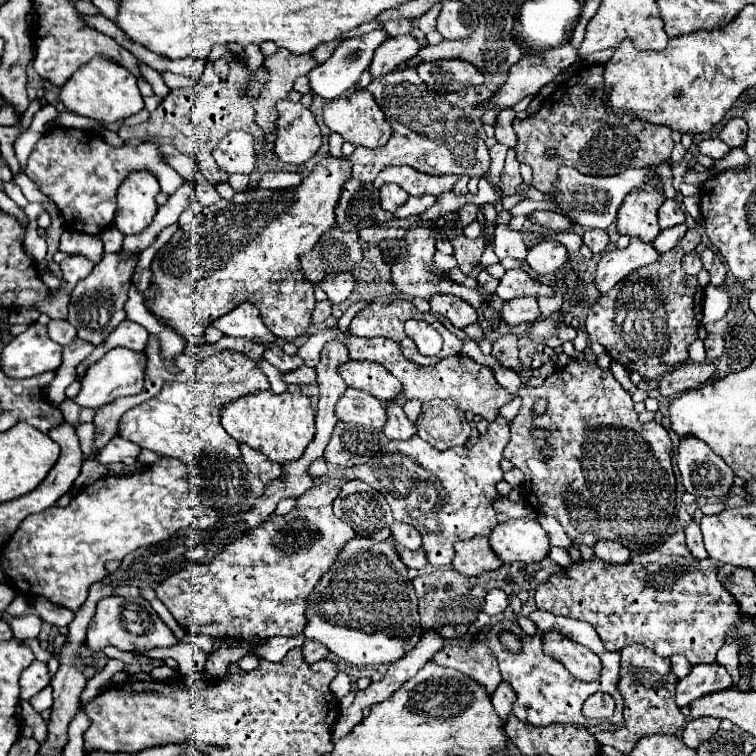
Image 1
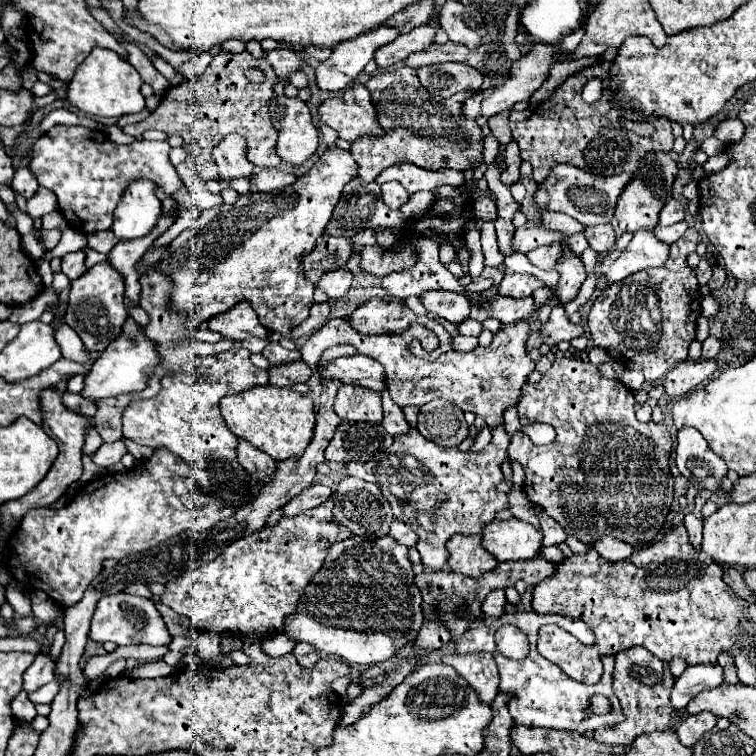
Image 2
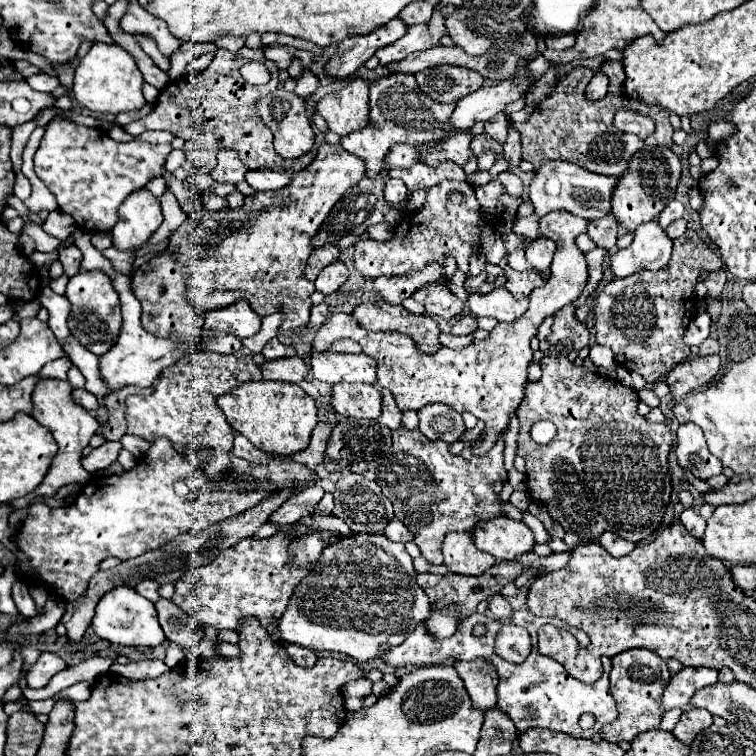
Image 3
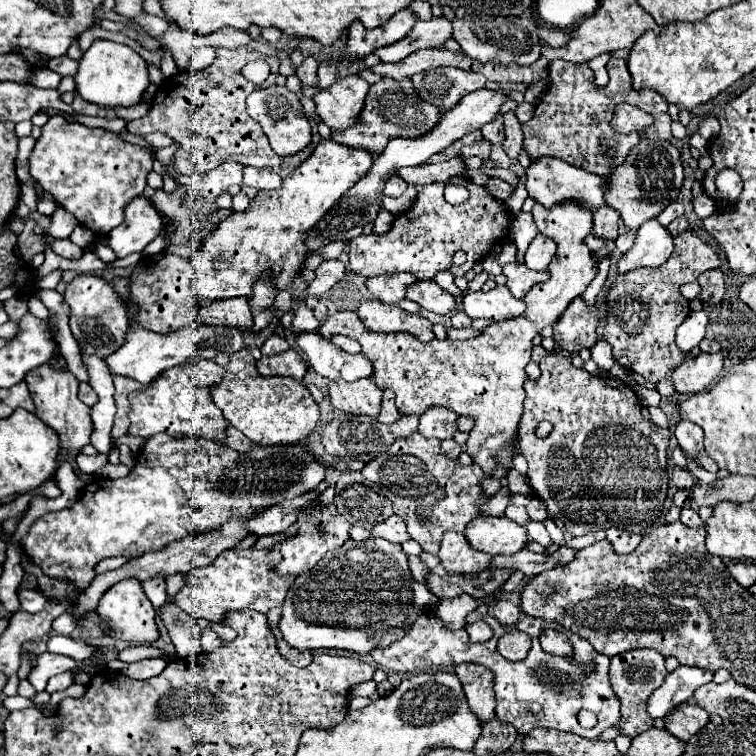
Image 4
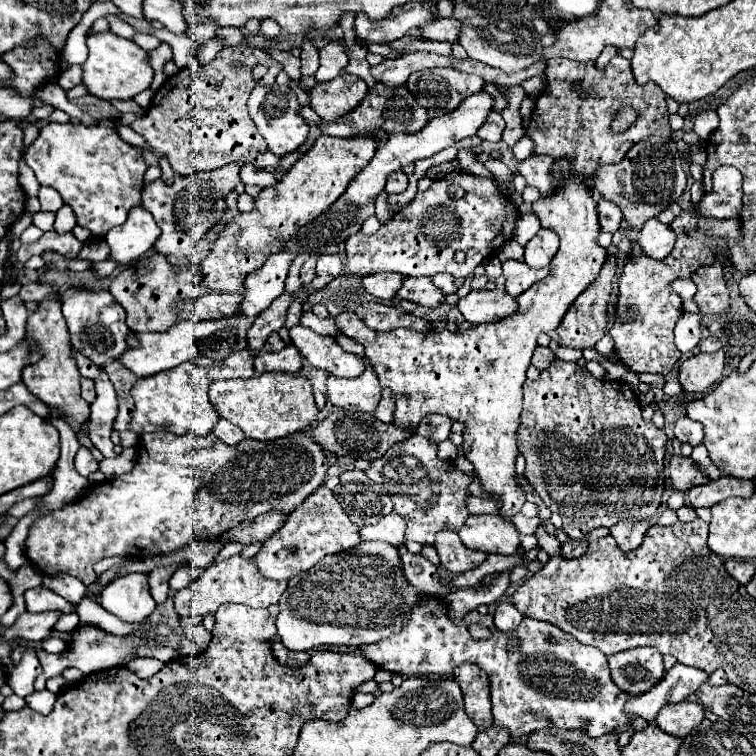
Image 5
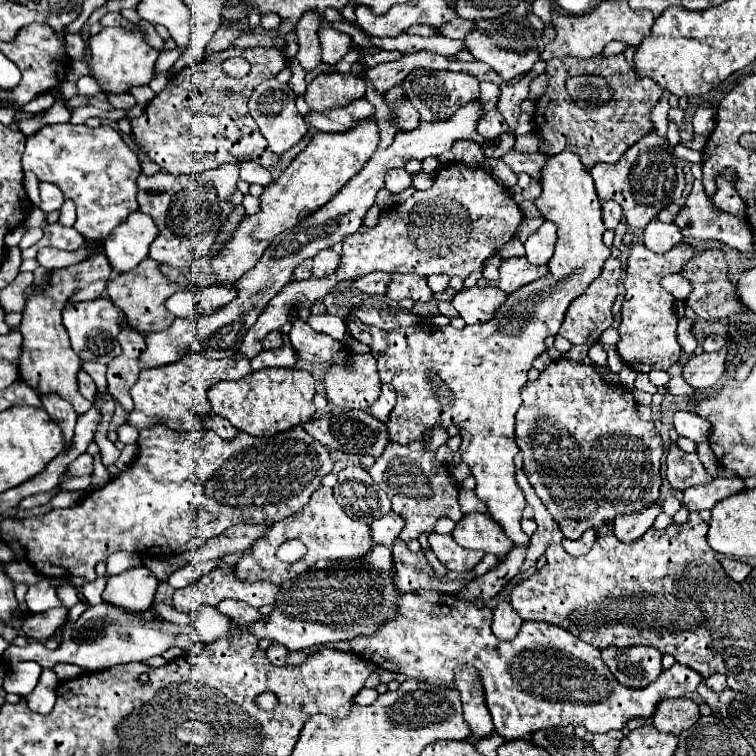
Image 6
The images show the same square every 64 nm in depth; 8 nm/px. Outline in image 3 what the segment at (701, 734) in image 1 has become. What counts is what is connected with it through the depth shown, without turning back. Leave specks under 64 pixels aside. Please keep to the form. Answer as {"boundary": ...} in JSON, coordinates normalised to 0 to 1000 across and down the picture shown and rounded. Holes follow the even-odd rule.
{"boundary":[[[913,937],[907,942],[902,942],[894,963],[889,966],[889,971],[905,981],[913,984],[923,968],[929,968],[931,963],[937,963],[942,958],[942,944],[937,939],[929,937]]]}

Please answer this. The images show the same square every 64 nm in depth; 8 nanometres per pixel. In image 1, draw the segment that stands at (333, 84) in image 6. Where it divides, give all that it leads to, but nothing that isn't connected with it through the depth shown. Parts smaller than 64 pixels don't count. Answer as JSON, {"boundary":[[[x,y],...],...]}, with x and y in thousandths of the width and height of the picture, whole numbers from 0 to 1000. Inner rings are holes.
{"boundary":[[[468,119],[460,127],[447,127],[431,135],[431,140],[426,143],[426,159],[439,175],[447,175],[458,188],[466,188],[468,193],[497,196],[497,193],[505,193],[519,177],[516,167],[511,167],[505,146],[497,140],[487,119]]]}

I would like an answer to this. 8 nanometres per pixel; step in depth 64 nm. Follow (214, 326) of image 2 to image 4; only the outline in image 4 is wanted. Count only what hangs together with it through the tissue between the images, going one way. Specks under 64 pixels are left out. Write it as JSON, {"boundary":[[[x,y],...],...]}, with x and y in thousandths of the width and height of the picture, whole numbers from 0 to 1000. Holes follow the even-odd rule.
{"boundary":[[[299,394],[283,397],[272,405],[262,407],[265,429],[286,429],[286,431],[315,431],[317,437],[331,437],[333,413],[328,407],[328,394]]]}

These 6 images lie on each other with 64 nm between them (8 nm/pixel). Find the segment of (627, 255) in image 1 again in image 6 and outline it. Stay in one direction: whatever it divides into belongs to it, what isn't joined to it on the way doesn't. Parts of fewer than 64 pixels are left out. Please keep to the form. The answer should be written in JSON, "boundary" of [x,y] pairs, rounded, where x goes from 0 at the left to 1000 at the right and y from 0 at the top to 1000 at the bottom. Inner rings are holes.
{"boundary":[[[865,288],[854,299],[854,304],[852,304],[852,325],[860,328],[860,331],[865,331],[865,333],[870,333],[870,336],[886,331],[889,325],[899,323],[902,317],[905,317],[902,304],[892,294],[878,296],[870,288]]]}

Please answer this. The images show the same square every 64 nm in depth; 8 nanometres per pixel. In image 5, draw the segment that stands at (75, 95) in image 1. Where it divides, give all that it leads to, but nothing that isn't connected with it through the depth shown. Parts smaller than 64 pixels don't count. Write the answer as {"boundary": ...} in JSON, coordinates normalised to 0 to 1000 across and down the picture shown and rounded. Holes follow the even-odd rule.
{"boundary":[[[135,42],[116,48],[116,79],[111,82],[111,103],[108,108],[119,119],[119,124],[138,130],[138,132],[167,132],[180,127],[183,122],[198,116],[204,103],[204,93],[198,87],[198,74],[190,63],[185,63],[177,53],[161,50],[151,42]]]}

